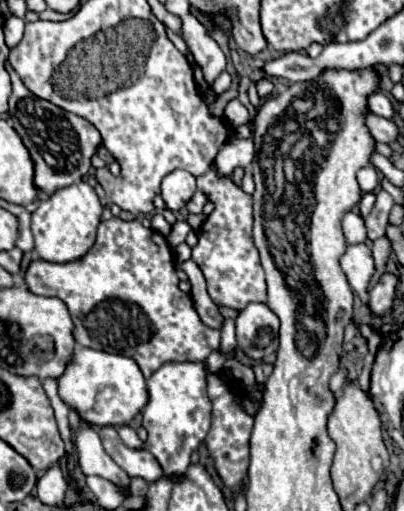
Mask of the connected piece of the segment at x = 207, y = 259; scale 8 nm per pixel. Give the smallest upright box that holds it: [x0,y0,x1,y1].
[192,168,266,310]

